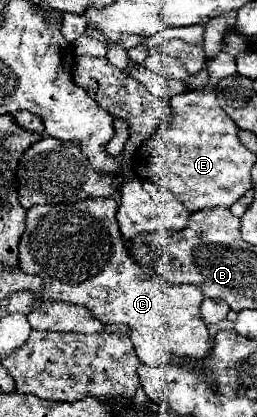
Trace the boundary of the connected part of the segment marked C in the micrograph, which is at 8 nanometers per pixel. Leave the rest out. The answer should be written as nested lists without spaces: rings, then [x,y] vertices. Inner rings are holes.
[[[87,198],[87,200],[71,202],[71,204],[37,204],[37,206],[29,208],[29,210],[27,210],[27,228],[25,228],[25,232],[23,232],[21,240],[19,240],[19,266],[21,266],[21,270],[27,272],[27,274],[35,274],[35,276],[41,276],[41,278],[43,278],[45,288],[43,288],[41,296],[43,296],[45,300],[59,300],[59,302],[69,302],[69,304],[81,304],[81,306],[89,308],[89,310],[93,312],[93,316],[99,318],[99,320],[105,322],[105,324],[123,324],[123,326],[129,326],[129,330],[131,330],[129,336],[131,336],[131,340],[133,340],[135,352],[137,352],[139,360],[141,360],[143,364],[147,364],[147,366],[161,366],[161,364],[167,364],[167,362],[173,360],[173,356],[179,356],[179,358],[183,358],[183,356],[187,356],[187,358],[205,358],[207,352],[211,350],[211,346],[209,346],[207,326],[205,326],[205,322],[203,322],[203,318],[201,318],[201,314],[199,314],[199,306],[201,306],[201,302],[203,302],[201,290],[199,290],[197,286],[193,286],[193,284],[171,286],[171,284],[167,284],[163,278],[159,278],[159,276],[155,278],[155,272],[151,274],[151,270],[145,270],[145,268],[139,266],[139,264],[135,266],[135,262],[133,262],[133,260],[129,258],[129,254],[127,254],[125,240],[123,240],[123,236],[121,236],[119,222],[117,222],[117,218],[115,218],[117,208],[119,208],[119,204],[117,204],[117,200],[113,200],[113,198],[97,198],[97,200],[89,200],[89,198]]]

